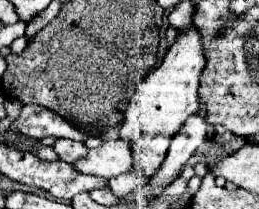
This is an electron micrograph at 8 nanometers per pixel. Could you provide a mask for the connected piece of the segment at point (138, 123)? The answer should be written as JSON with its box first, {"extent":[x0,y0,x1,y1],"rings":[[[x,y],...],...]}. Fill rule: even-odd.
{"extent":[120,27,206,179],"rings":[[[190,27],[188,31],[180,33],[178,41],[168,49],[162,65],[144,79],[144,83],[130,99],[120,137],[130,139],[136,159],[134,169],[138,169],[142,177],[150,179],[158,171],[172,137],[180,131],[184,121],[198,111],[198,79],[204,65],[206,63],[200,31],[196,27]]]}

